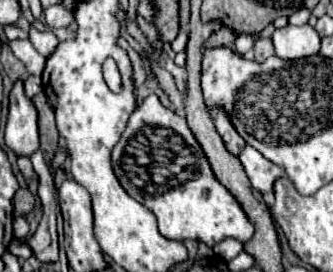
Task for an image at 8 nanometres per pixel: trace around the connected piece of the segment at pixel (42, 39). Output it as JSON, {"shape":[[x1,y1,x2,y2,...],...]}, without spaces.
{"shape":[[30,26,28,38,30,38,32,46,36,48,36,52,38,52,38,54,42,54,44,58,48,58,48,56,50,56,50,54,56,50,56,46,58,46,58,38,56,38,56,36,54,36,50,30,40,32,38,28]]}

